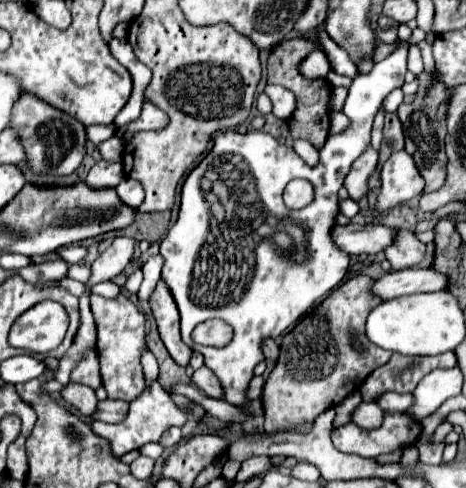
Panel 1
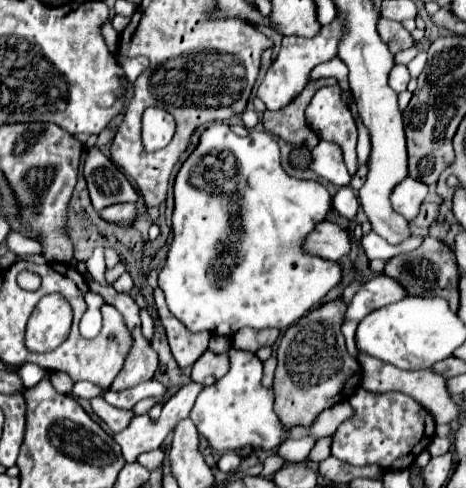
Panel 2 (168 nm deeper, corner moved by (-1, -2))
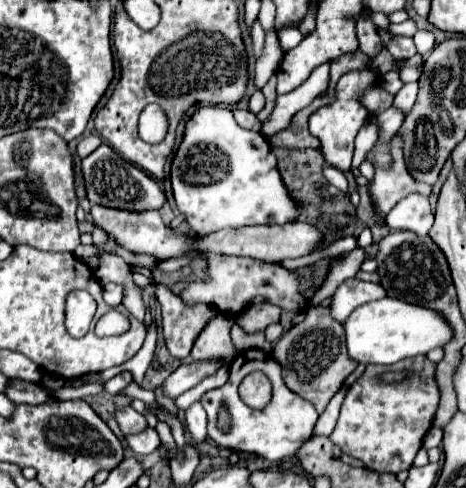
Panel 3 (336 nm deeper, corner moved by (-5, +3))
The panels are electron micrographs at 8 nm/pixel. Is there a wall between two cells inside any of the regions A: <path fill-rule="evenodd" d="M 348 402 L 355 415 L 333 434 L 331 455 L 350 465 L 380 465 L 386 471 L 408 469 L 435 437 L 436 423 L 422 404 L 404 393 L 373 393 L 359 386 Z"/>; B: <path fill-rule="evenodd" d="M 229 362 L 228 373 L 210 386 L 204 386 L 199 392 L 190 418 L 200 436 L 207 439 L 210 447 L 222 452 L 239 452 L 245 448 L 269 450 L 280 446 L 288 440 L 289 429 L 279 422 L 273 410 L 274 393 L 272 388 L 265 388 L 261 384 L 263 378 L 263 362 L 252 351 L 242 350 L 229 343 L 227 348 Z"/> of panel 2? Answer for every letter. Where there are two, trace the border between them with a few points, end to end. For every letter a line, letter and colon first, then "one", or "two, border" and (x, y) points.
A: one
B: one

